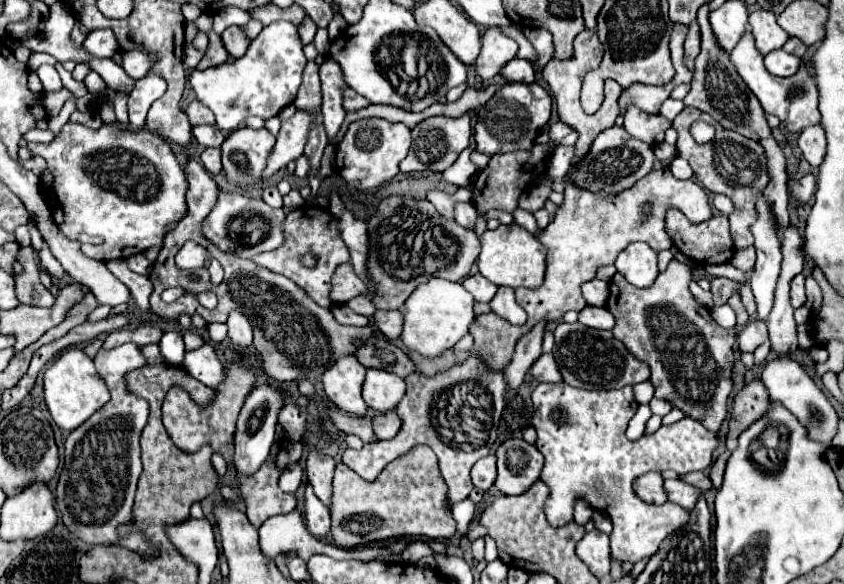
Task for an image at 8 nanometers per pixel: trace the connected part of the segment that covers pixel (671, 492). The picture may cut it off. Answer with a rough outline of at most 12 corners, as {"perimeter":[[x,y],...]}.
{"perimeter":[[668,479],[668,501],[692,509],[702,495],[698,487]]}

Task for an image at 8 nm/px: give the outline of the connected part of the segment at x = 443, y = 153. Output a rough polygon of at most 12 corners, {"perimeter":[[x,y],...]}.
{"perimeter":[[470,115],[412,129],[402,173],[442,173],[470,145]]}

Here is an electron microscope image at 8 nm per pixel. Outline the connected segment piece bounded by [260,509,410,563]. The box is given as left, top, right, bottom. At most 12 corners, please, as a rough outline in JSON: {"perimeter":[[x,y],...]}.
{"perimeter":[[298,509],[274,515],[260,527],[266,557],[295,552],[332,559],[402,555],[410,539],[342,549],[310,537]]}

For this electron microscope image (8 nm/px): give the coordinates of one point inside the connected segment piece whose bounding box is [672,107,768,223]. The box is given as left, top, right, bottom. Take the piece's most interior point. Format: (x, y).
(733, 165)

